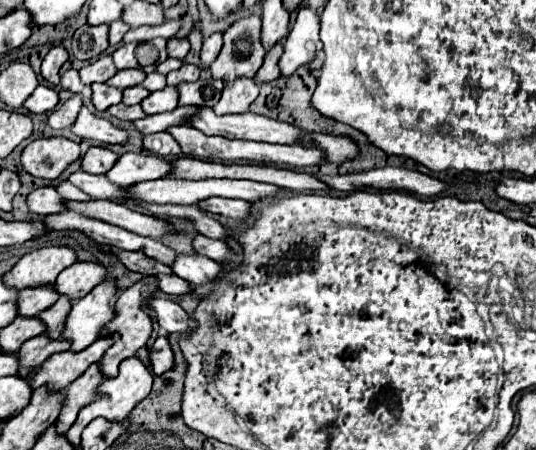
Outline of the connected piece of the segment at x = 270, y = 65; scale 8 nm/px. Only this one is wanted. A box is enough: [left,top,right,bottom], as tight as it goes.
[255,43,283,83]

